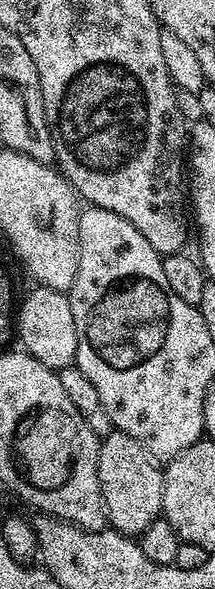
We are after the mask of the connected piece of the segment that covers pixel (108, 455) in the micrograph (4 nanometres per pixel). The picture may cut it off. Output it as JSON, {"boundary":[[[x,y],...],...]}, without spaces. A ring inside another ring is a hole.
{"boundary":[[[118,431],[102,438],[97,475],[110,528],[118,533],[138,535],[147,530],[149,523],[160,520],[163,512],[163,469],[151,454],[143,450],[137,439]]]}

